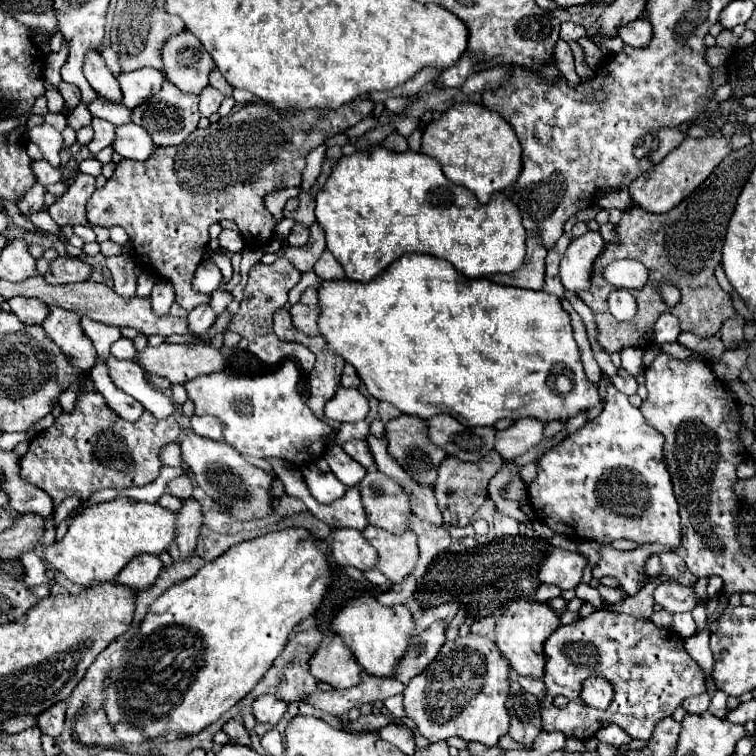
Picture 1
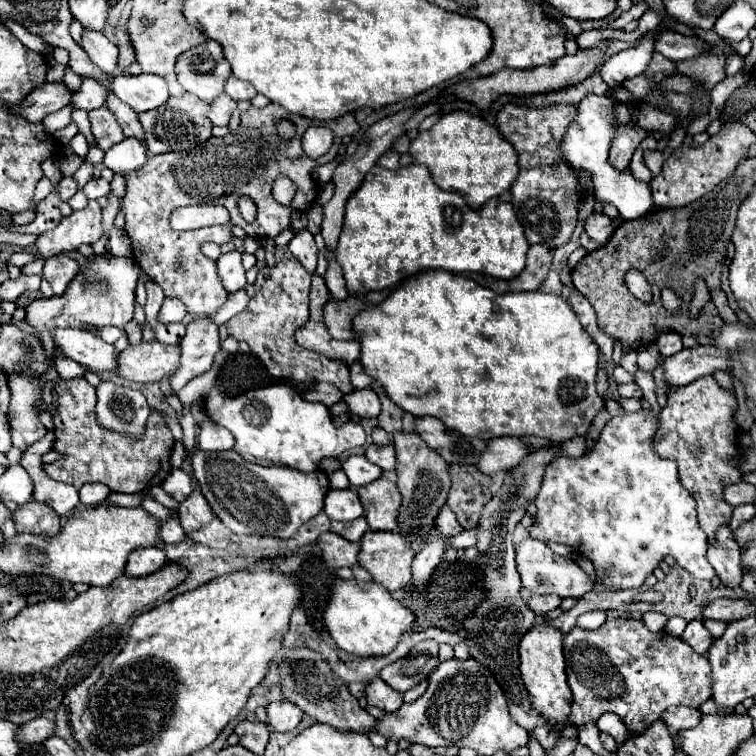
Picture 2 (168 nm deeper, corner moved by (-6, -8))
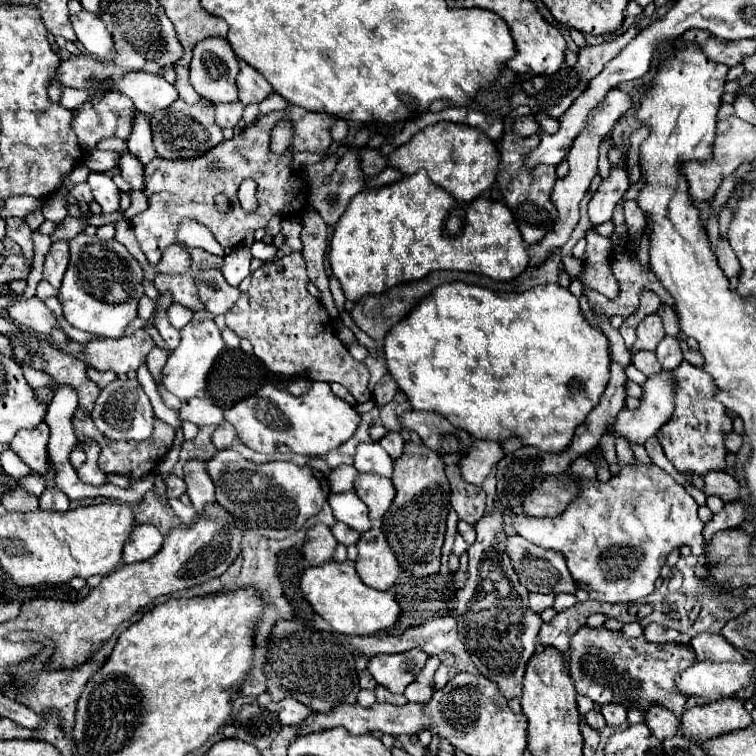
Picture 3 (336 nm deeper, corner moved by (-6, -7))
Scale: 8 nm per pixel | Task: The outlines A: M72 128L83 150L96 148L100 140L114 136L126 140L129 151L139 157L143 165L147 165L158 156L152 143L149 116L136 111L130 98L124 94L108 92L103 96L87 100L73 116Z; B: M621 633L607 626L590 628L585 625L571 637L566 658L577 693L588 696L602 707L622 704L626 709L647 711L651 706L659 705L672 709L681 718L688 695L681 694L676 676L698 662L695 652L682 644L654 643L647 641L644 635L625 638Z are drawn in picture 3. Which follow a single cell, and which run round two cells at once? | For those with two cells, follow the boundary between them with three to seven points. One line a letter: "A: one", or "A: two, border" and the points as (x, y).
A: two, border (136, 111), (131, 115), (131, 129), (127, 140)
B: one

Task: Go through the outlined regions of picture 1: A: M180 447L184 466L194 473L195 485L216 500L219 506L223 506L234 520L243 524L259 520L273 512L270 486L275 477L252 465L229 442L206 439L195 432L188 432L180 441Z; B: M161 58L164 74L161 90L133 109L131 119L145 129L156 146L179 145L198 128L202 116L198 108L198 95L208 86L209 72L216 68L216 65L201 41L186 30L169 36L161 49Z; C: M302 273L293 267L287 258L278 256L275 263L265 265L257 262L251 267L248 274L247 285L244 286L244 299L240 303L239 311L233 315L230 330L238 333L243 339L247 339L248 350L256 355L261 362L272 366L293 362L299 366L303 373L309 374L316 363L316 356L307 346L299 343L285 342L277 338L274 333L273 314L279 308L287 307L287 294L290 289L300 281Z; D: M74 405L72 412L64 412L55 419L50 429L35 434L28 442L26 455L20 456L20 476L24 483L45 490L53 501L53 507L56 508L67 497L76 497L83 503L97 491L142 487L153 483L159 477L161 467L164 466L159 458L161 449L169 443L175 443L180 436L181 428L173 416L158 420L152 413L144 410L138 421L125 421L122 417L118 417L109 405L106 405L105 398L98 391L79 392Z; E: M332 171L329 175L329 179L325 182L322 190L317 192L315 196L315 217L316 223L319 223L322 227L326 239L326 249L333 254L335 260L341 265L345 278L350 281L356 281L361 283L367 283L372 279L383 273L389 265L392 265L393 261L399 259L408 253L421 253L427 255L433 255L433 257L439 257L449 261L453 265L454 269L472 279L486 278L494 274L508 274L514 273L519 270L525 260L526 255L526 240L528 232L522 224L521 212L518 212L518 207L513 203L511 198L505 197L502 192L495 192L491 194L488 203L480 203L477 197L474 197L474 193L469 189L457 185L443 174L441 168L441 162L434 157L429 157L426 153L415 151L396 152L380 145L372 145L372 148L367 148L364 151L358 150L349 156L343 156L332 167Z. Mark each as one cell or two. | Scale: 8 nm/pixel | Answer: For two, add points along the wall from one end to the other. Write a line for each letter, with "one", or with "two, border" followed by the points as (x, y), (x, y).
A: one
B: two, border (164, 80), (169, 80), (182, 92), (194, 93), (197, 96)
C: one
D: one
E: one

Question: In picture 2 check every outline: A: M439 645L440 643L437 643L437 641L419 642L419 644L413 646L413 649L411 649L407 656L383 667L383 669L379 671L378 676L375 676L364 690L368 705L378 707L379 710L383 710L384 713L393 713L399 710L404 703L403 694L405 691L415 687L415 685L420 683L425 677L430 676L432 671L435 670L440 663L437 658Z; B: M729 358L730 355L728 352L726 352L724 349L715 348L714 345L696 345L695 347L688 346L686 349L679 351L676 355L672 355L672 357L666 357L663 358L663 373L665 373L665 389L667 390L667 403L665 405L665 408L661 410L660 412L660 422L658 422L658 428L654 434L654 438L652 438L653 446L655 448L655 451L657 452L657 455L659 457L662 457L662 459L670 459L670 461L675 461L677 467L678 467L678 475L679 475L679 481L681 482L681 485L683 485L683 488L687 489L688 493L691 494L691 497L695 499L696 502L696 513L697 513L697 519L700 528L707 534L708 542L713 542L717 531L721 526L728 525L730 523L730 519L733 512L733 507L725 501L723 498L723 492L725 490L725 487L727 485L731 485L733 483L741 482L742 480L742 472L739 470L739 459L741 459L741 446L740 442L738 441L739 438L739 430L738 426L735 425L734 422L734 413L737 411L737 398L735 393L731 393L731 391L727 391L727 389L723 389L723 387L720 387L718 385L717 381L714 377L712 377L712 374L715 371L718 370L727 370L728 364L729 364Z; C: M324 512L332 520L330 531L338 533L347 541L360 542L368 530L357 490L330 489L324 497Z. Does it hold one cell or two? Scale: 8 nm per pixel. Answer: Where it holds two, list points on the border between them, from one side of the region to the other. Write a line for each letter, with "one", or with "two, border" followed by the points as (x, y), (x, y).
A: two, border (378, 676), (390, 686), (402, 694)
B: two, border (711, 375), (704, 375), (687, 384), (670, 388), (667, 391)
C: two, border (363, 516), (358, 516), (350, 521), (332, 521)

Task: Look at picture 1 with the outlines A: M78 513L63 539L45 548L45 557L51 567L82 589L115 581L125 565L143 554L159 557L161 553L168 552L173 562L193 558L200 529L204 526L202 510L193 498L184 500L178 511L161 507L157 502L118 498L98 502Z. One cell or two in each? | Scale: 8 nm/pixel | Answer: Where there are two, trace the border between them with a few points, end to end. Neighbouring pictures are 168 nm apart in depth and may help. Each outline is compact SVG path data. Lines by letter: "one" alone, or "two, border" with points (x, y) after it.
A: two, border (178, 511), (175, 520), (174, 539), (168, 547), (168, 551)

